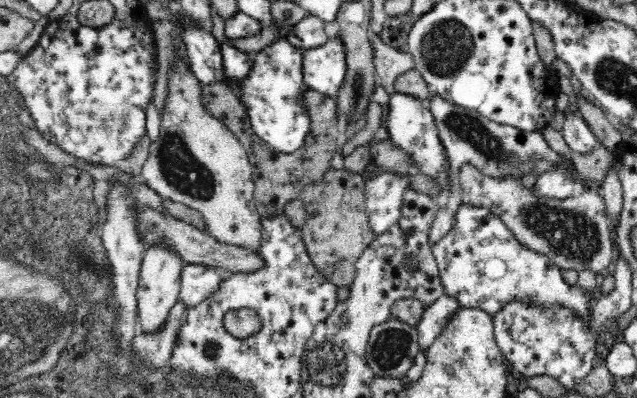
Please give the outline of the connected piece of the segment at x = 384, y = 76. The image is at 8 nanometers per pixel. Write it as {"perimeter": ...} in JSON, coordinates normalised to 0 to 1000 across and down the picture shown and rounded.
{"perimeter":[[[579,73],[579,101],[590,148],[586,151],[592,204],[609,236],[620,231],[619,204],[625,188],[651,168],[644,133],[631,133],[598,101],[598,93]]]}

